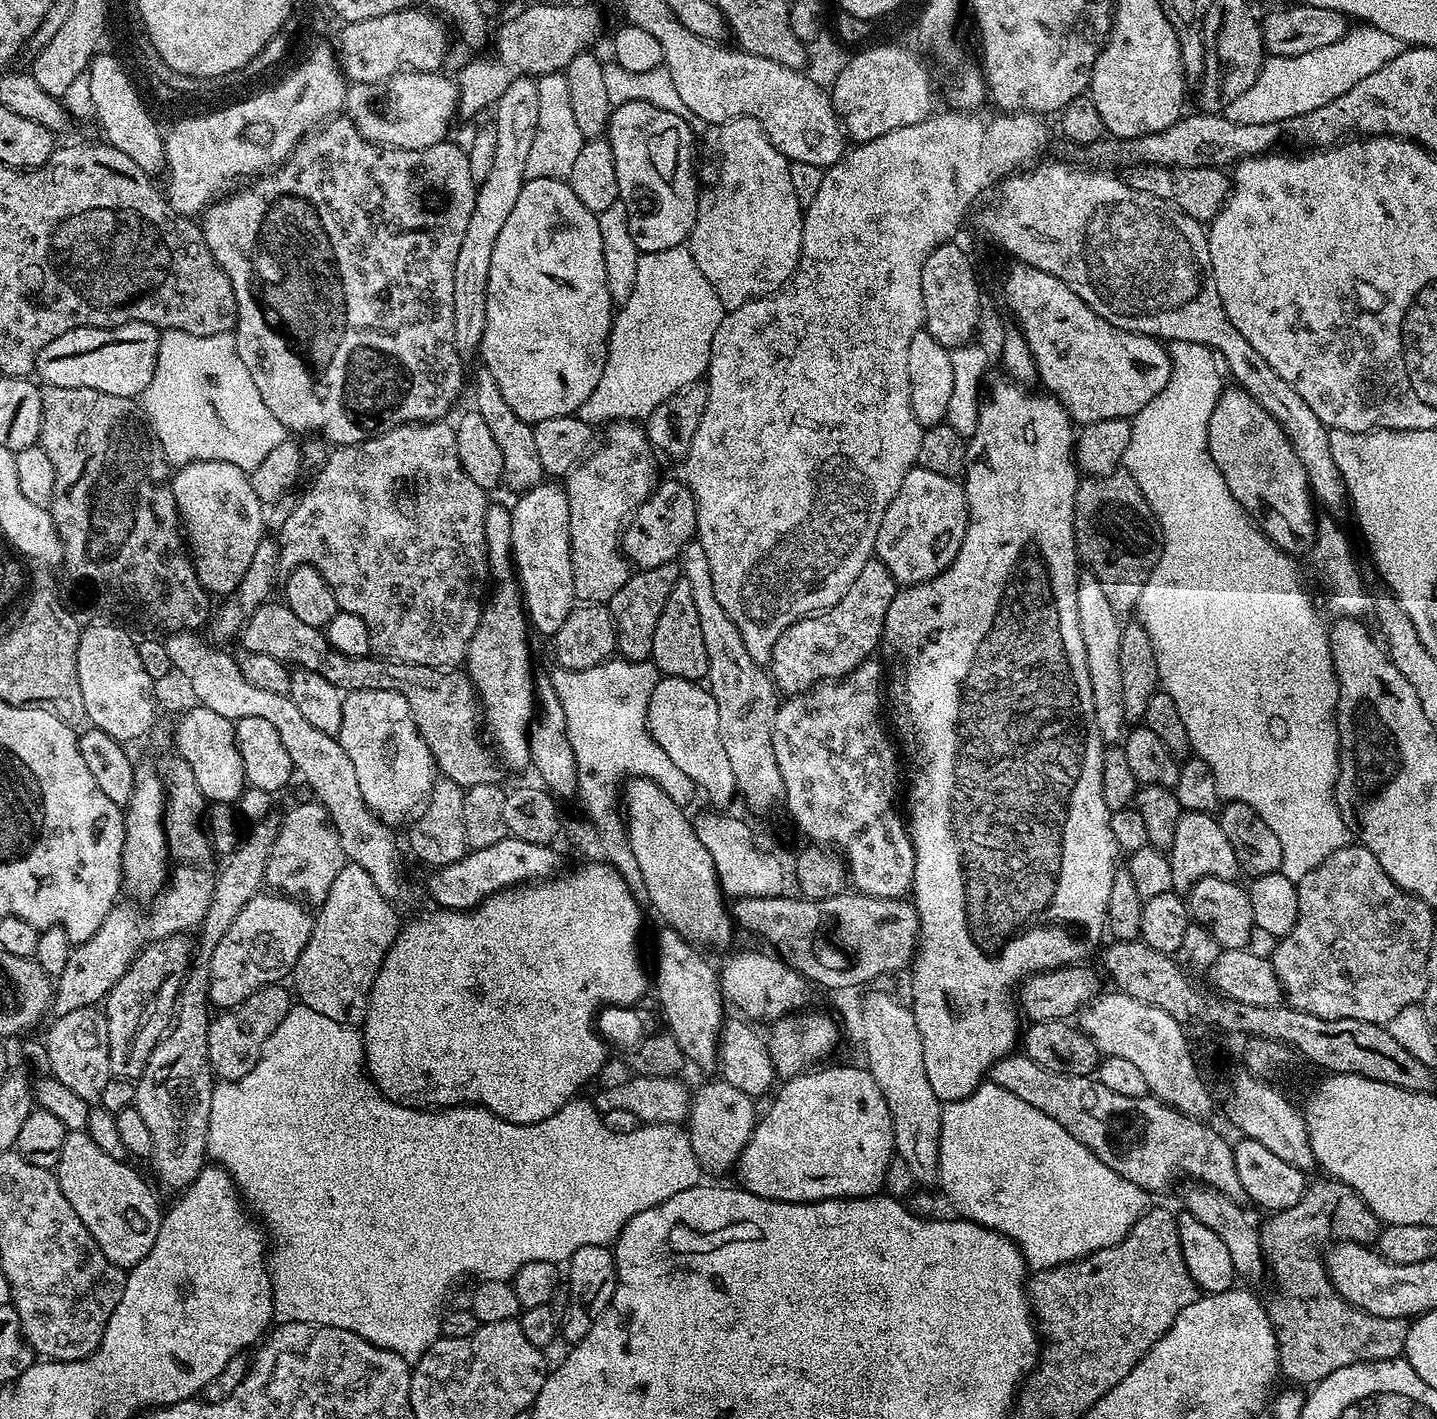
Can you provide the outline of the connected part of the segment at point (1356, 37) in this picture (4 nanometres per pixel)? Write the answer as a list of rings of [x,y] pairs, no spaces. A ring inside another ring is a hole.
[[[1352,26],[1342,39],[1330,46],[1297,56],[1269,55],[1250,90],[1246,90],[1242,98],[1234,98],[1222,114],[1230,122],[1261,124],[1289,120],[1298,114],[1318,110],[1318,106],[1326,106],[1326,102],[1338,98],[1338,94],[1346,94],[1346,90],[1362,82],[1366,74],[1374,74],[1374,70],[1386,66],[1386,62],[1400,51],[1402,45],[1398,38],[1371,26]]]

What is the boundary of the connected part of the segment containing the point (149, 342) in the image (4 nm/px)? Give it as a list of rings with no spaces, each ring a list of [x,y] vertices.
[[[130,322],[117,328],[75,328],[62,338],[54,338],[50,346],[46,346],[38,354],[35,375],[41,376],[45,385],[54,388],[85,388],[86,390],[102,390],[102,394],[118,394],[119,396],[139,397],[150,386],[150,378],[156,369],[158,346],[161,329],[150,326],[146,322]]]

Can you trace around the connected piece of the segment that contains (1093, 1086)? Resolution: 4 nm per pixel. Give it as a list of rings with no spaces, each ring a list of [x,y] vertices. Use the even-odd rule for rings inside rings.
[[[1023,1054],[1002,1057],[994,1062],[990,1073],[991,1083],[1002,1086],[1002,1090],[1010,1090],[1022,1102],[1030,1102],[1034,1110],[1042,1110],[1050,1118],[1058,1122],[1082,1146],[1089,1148],[1103,1164],[1110,1166],[1126,1182],[1134,1182],[1141,1190],[1149,1194],[1164,1192],[1179,1176],[1189,1176],[1192,1182],[1199,1182],[1226,1194],[1231,1200],[1240,1202],[1245,1199],[1242,1182],[1238,1182],[1238,1169],[1234,1167],[1233,1145],[1220,1132],[1215,1132],[1203,1119],[1186,1116],[1183,1112],[1163,1104],[1155,1096],[1127,1096],[1121,1092],[1109,1090],[1098,1078],[1092,1076],[1071,1076],[1061,1072],[1051,1072],[1038,1062]]]

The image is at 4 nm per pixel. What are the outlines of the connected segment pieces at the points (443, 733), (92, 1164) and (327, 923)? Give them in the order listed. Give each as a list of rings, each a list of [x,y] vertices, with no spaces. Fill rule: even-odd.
[[[272,603],[261,604],[240,627],[238,644],[244,647],[245,653],[270,654],[270,658],[278,658],[289,666],[322,674],[326,682],[345,693],[358,690],[390,690],[402,694],[402,698],[406,698],[406,706],[410,706],[416,728],[435,758],[439,775],[443,779],[452,780],[465,790],[479,784],[501,783],[501,765],[493,749],[480,741],[482,705],[476,695],[476,687],[463,671],[403,664],[397,660],[385,660],[375,654],[347,656],[332,648],[327,635],[321,629],[301,622],[287,604]]]
[[[82,1131],[69,1132],[54,1169],[58,1186],[62,1186],[66,1202],[74,1206],[74,1214],[82,1218],[82,1226],[90,1230],[102,1254],[125,1270],[131,1270],[150,1254],[162,1219],[162,1208],[156,1205],[156,1196],[152,1193],[153,1185],[148,1185],[130,1165],[110,1158],[106,1150],[98,1150],[87,1131]]]
[[[351,862],[344,863],[342,870],[338,870],[338,878],[334,878],[334,886],[330,886],[330,894],[326,894],[324,903],[319,905],[312,921],[310,938],[298,962],[292,967],[290,984],[294,989],[295,999],[333,1022],[363,1025],[368,1013],[368,995],[372,983],[402,927],[402,920],[396,917],[392,907],[393,901],[387,900],[380,893],[378,886],[374,886],[370,874],[366,874],[362,866]]]

